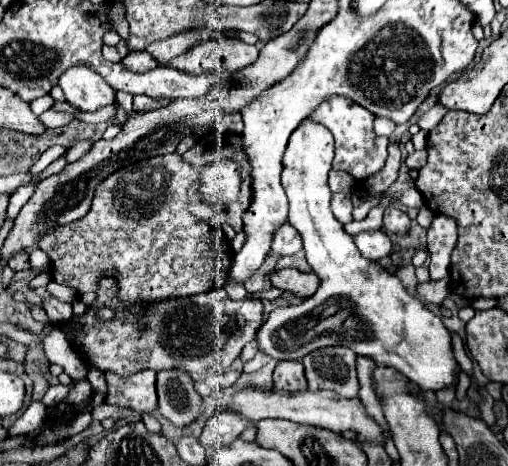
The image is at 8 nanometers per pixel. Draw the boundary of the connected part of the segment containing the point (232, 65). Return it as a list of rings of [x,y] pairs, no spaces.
[[[233,38],[209,40],[193,50],[173,58],[169,62],[171,68],[179,68],[183,72],[205,72],[205,70],[241,70],[247,64],[253,64],[259,54],[257,46],[243,44]]]

